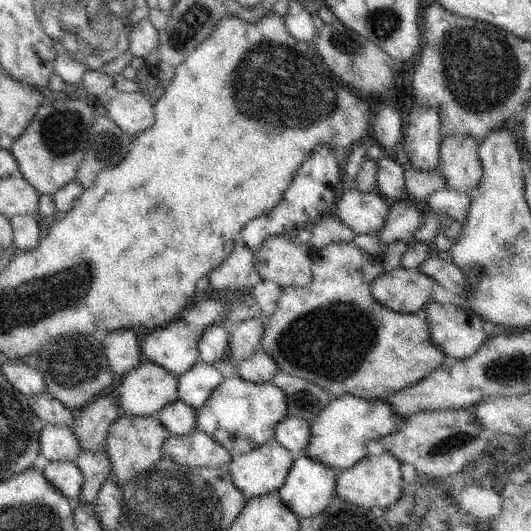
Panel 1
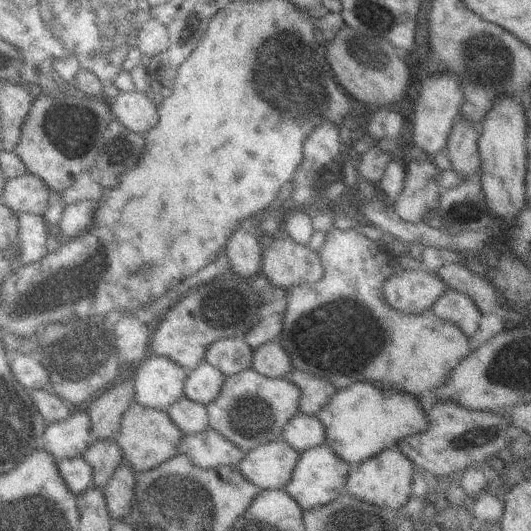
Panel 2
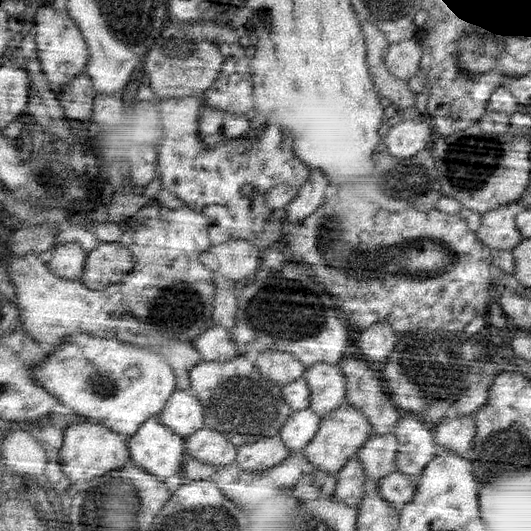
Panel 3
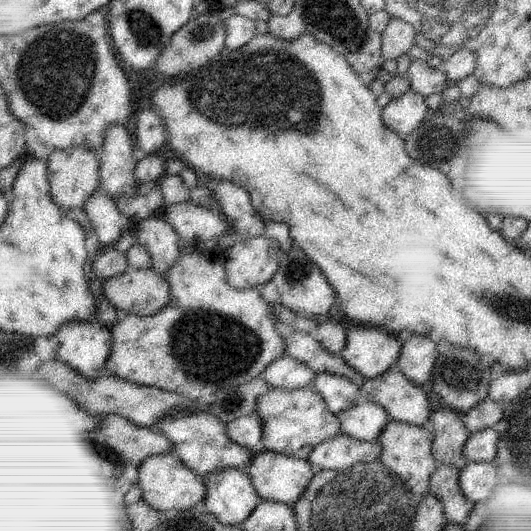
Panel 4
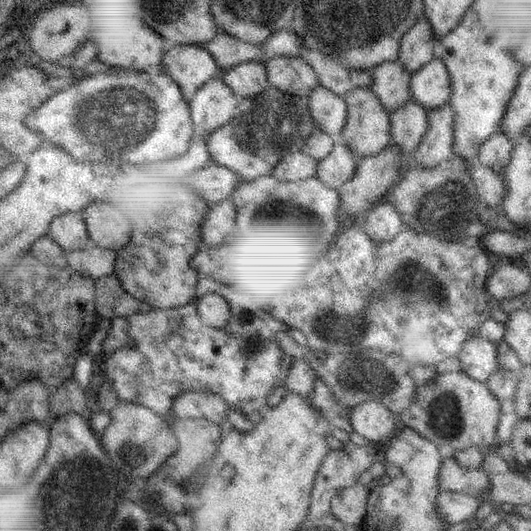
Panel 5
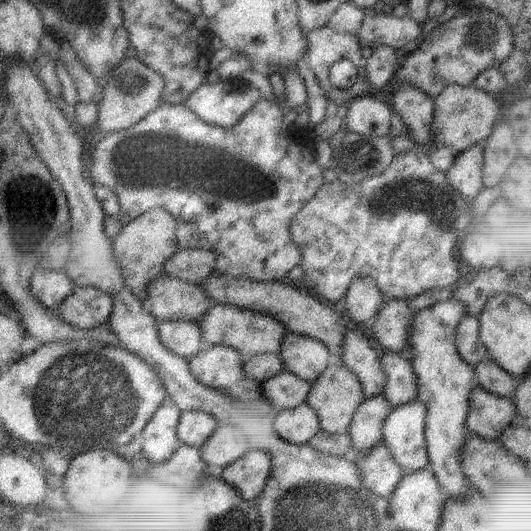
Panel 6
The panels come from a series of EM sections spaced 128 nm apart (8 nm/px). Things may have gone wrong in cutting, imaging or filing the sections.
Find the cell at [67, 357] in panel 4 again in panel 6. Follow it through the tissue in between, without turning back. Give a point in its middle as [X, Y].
[49, 288]

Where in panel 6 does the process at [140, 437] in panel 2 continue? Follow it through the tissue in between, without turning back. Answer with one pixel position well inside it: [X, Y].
[334, 396]

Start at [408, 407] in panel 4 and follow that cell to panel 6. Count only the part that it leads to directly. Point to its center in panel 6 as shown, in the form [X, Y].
[303, 357]

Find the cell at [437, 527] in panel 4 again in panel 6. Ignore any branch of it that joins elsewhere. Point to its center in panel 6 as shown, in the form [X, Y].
[365, 429]

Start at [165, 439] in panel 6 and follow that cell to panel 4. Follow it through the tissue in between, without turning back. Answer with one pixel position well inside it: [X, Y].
[229, 495]

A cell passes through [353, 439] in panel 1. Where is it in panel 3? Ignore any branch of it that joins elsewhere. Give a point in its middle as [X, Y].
[115, 385]

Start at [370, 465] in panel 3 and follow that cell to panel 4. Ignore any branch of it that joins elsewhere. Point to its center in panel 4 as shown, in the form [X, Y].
[445, 485]

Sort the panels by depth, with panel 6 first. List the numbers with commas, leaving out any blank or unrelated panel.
6, 5, 3, 2, 1, 4

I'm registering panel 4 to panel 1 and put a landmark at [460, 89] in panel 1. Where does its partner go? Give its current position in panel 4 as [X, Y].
[70, 89]

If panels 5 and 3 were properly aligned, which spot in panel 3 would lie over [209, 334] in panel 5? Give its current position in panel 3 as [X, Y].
[225, 186]

